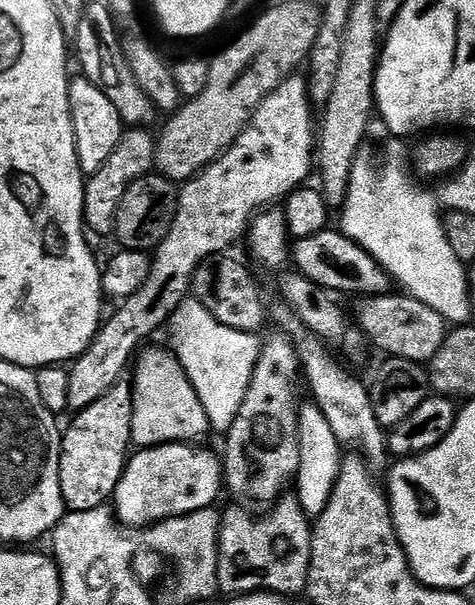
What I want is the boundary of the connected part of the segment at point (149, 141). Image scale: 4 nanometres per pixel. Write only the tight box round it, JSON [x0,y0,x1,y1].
[83,126,155,237]

